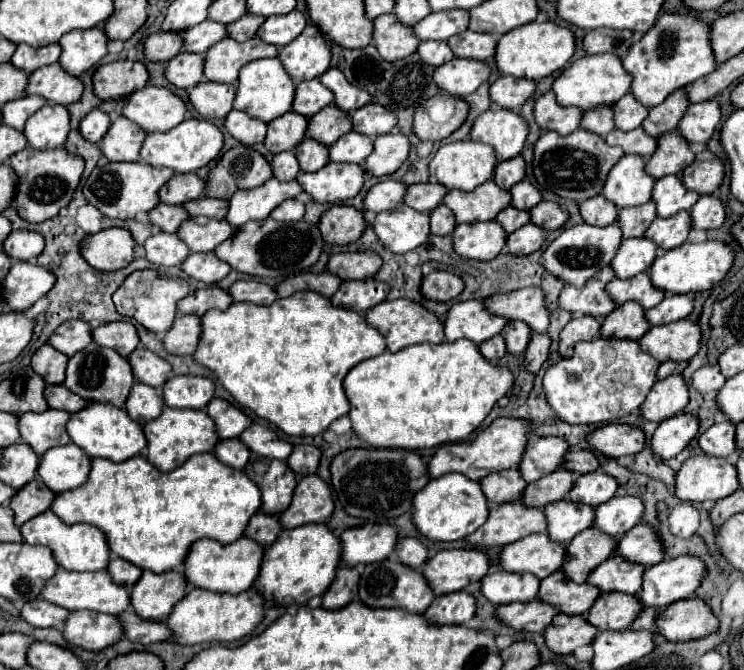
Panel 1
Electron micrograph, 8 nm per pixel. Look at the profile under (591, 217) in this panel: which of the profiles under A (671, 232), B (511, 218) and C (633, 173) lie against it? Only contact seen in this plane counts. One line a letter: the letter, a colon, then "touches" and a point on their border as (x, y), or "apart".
A: apart
B: apart
C: touches (609, 201)

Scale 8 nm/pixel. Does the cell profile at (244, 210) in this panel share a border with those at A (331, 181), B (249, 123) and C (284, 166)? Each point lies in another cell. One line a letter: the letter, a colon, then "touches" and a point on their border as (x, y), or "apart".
A: touches (299, 185)
B: apart
C: touches (282, 180)

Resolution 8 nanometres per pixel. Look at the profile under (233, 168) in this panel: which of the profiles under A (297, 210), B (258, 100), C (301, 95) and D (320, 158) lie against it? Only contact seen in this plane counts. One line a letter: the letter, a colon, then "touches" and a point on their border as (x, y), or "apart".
A: apart
B: apart
C: apart
D: apart

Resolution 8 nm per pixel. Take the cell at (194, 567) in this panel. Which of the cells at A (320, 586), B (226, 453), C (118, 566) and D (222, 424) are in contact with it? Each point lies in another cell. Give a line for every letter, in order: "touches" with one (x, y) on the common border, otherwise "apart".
A: touches (259, 566)
B: apart
C: apart
D: apart

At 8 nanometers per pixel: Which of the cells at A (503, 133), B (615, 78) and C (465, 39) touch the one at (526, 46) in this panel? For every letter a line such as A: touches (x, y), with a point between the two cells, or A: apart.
A: apart
B: touches (564, 66)
C: touches (494, 48)

